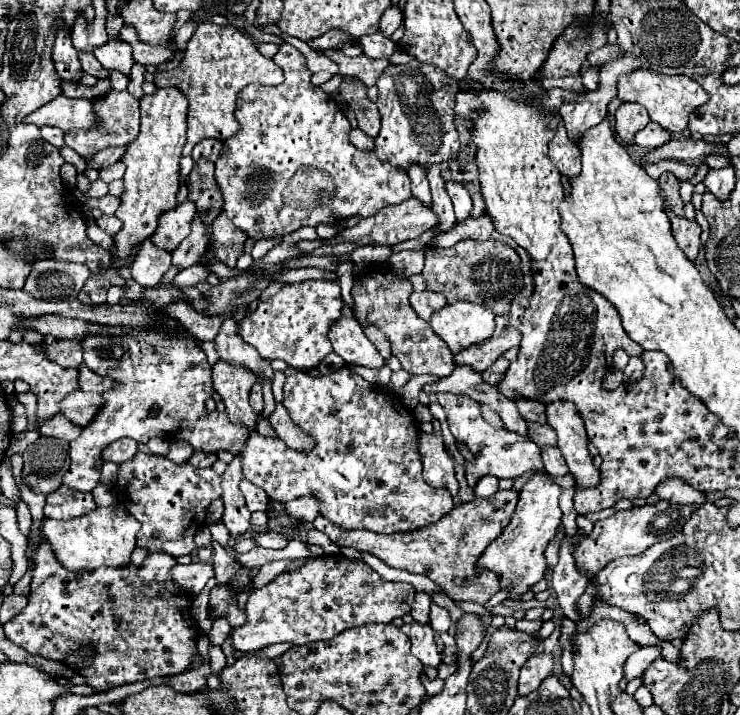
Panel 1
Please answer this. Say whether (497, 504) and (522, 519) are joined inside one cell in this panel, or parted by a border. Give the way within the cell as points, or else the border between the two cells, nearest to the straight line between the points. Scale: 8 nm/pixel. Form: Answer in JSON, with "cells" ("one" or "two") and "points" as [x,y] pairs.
{"cells":"two","points":[[480,558],[482,551],[485,551],[485,548],[495,538],[498,538],[498,535],[501,535],[505,526],[509,524],[519,501],[519,493]]}

